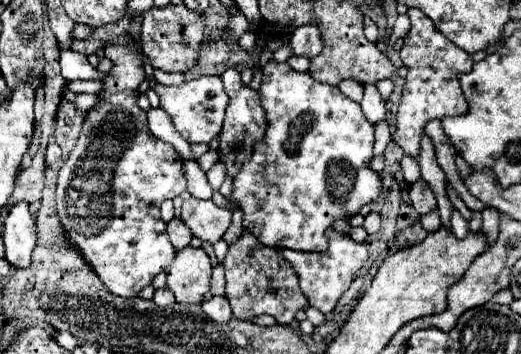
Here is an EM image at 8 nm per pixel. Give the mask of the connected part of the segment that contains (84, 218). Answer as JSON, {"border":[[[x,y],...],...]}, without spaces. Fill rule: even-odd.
{"border":[[[134,19],[134,41],[136,47],[128,45],[110,45],[104,49],[104,55],[114,61],[110,75],[104,79],[104,91],[100,93],[100,103],[88,111],[88,119],[84,121],[80,139],[76,141],[74,151],[68,161],[60,169],[58,187],[56,187],[56,203],[58,215],[66,229],[66,235],[72,245],[76,245],[104,281],[104,285],[120,297],[136,297],[158,273],[170,269],[176,249],[172,247],[166,223],[160,217],[160,205],[166,199],[174,199],[186,191],[186,179],[182,171],[182,159],[170,143],[154,137],[148,129],[146,111],[142,111],[136,103],[138,85],[144,79],[142,55],[140,55],[140,19]]]}

